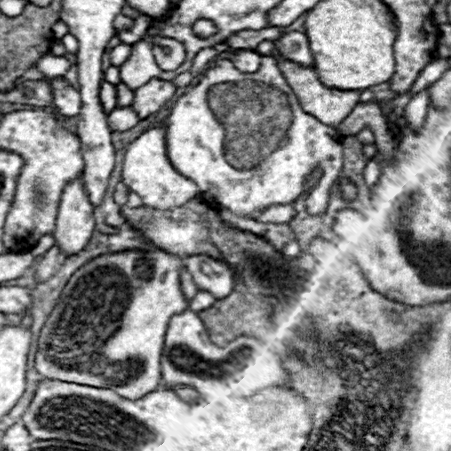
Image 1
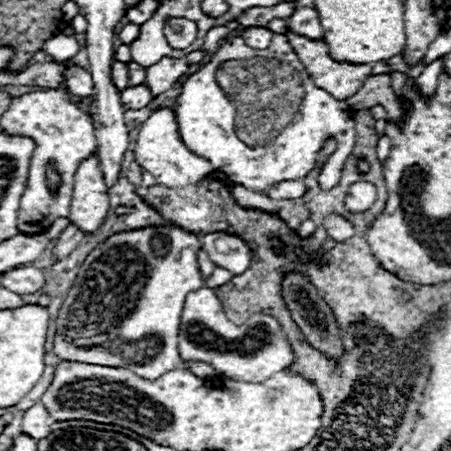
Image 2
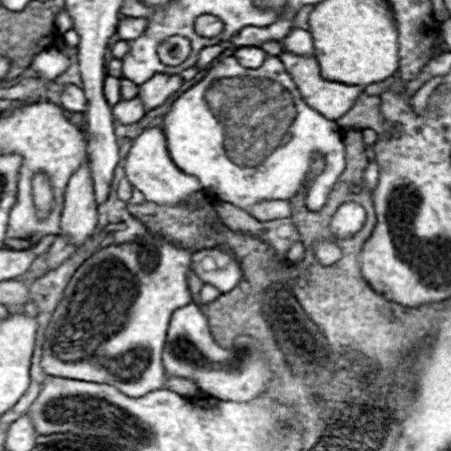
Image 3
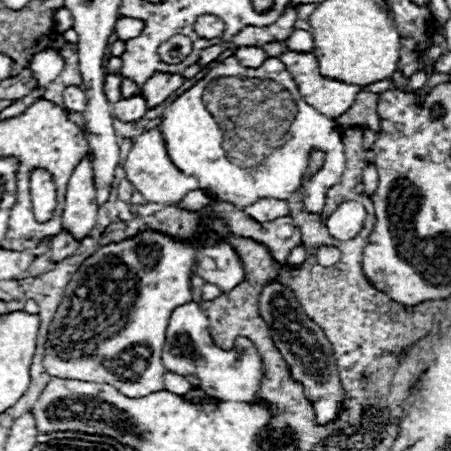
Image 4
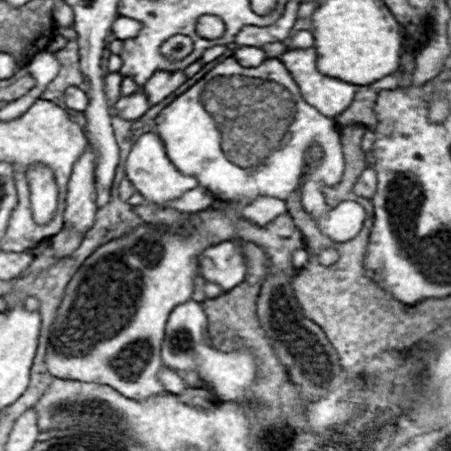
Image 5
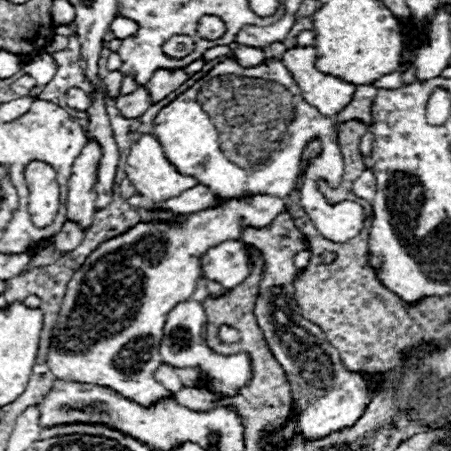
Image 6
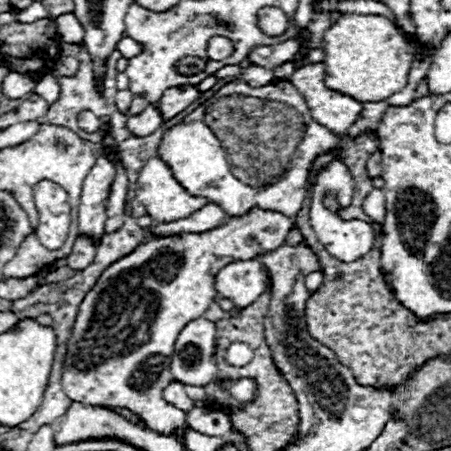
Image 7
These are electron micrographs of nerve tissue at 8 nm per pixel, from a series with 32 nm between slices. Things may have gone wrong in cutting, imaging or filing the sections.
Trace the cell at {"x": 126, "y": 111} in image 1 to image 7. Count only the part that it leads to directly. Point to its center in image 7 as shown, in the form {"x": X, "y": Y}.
{"x": 146, "y": 124}

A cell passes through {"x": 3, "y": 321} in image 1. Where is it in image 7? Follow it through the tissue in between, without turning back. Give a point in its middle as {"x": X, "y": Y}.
{"x": 2, "y": 321}

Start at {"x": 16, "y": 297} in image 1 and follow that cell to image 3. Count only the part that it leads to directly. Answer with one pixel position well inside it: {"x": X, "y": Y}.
{"x": 9, "y": 292}

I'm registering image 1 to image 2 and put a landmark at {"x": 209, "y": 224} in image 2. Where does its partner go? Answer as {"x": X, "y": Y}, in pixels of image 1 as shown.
{"x": 194, "y": 246}

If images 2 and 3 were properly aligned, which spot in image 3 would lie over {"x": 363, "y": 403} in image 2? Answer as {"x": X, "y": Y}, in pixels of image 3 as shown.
{"x": 347, "y": 425}

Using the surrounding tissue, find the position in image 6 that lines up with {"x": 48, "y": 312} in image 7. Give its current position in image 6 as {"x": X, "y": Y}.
{"x": 37, "y": 290}

